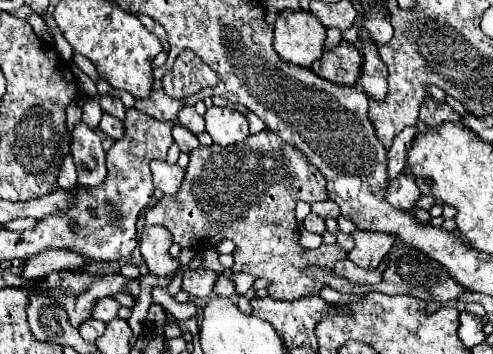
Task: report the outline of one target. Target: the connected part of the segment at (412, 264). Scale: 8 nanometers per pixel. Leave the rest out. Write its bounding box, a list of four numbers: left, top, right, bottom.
[368,236,466,304]

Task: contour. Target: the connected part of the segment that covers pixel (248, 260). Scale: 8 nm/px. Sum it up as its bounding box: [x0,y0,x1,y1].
[146,130,346,300]

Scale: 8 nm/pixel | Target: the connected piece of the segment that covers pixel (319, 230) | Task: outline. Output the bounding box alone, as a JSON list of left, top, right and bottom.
[304,214,326,235]

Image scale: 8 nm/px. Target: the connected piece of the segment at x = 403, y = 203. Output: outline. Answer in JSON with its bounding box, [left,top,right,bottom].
[386,174,420,210]

